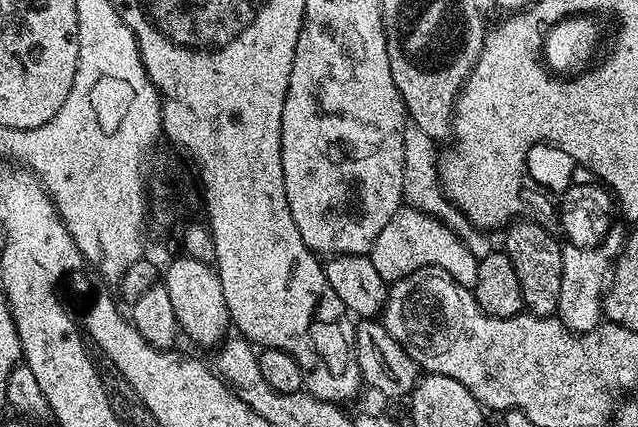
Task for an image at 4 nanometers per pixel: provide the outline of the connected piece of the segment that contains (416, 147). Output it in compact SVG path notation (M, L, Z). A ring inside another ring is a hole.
M409 120L404 129L404 172L402 192L403 202L411 209L430 214L449 226L466 243L473 257L482 260L494 251L494 245L485 230L477 229L458 208L456 208L442 190L438 177L438 147L435 138L425 134L414 121Z

